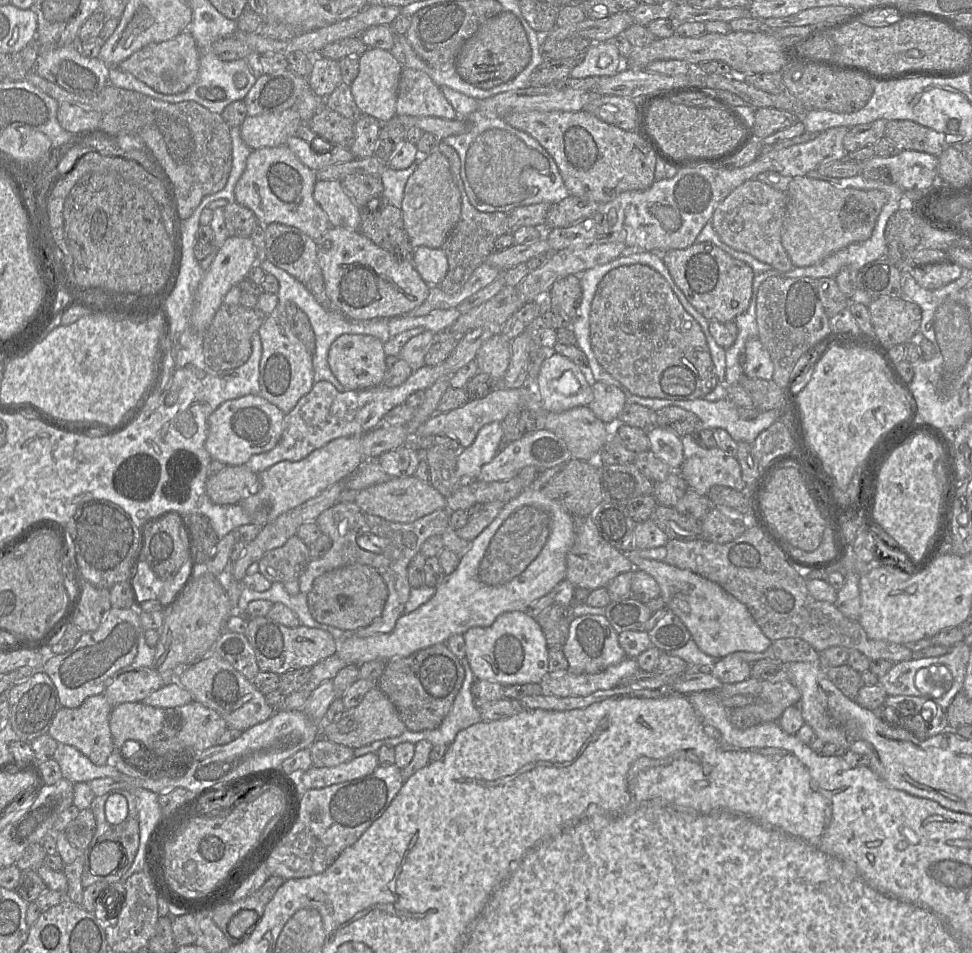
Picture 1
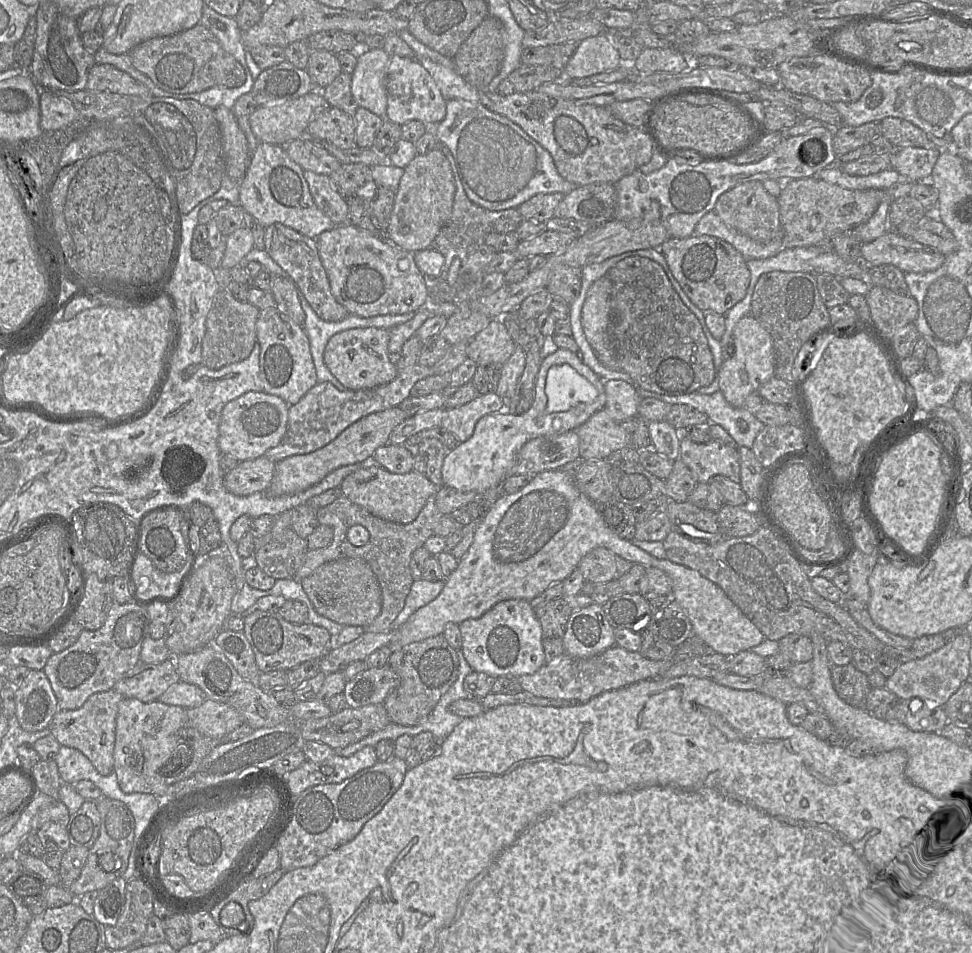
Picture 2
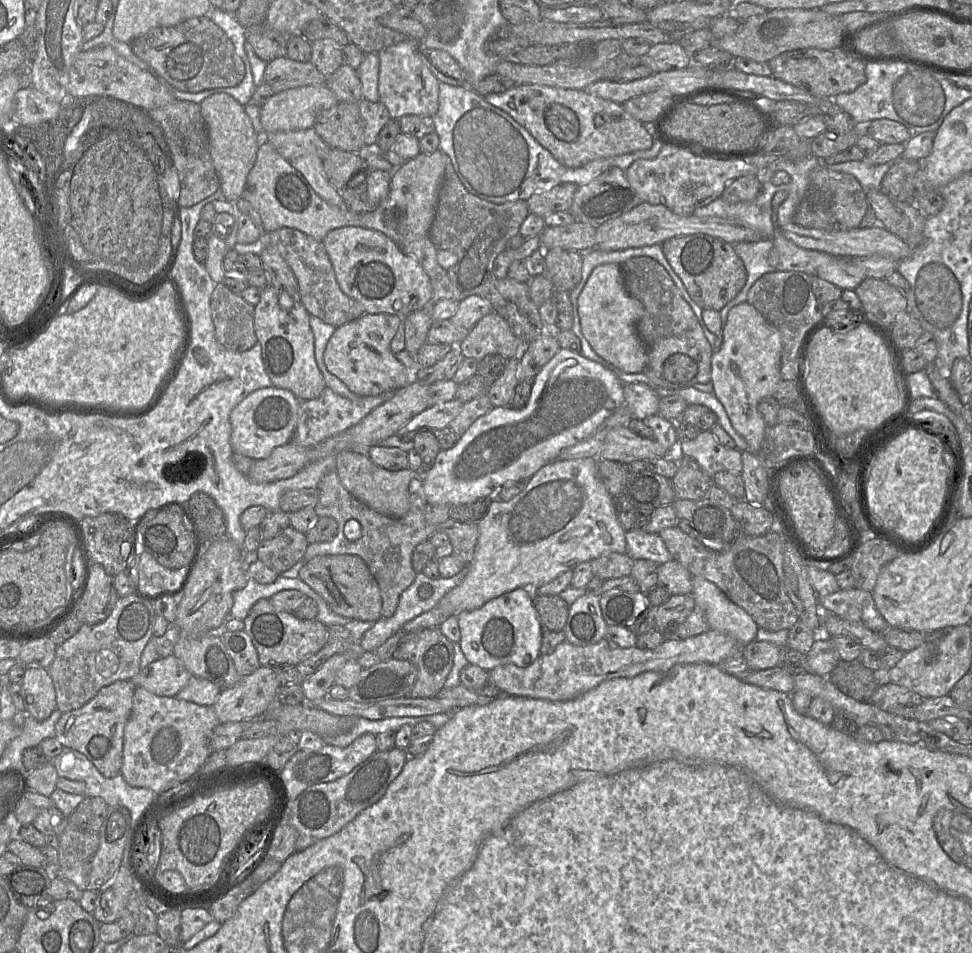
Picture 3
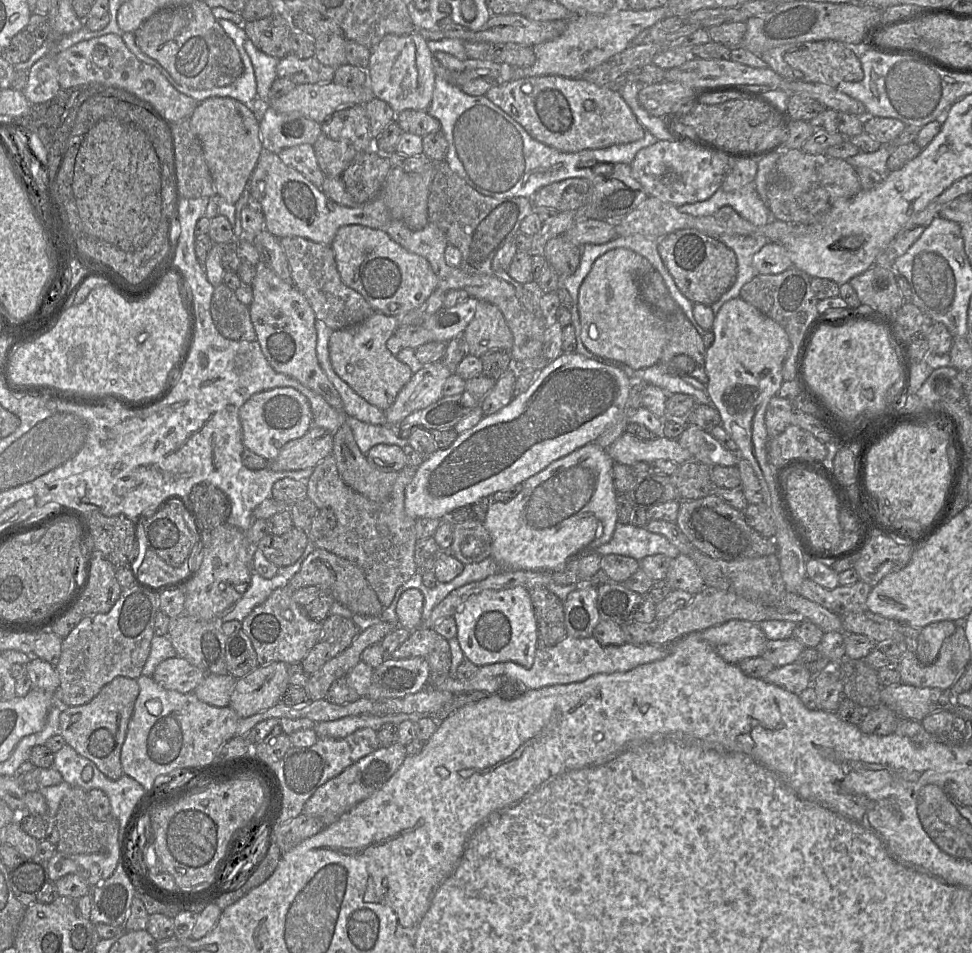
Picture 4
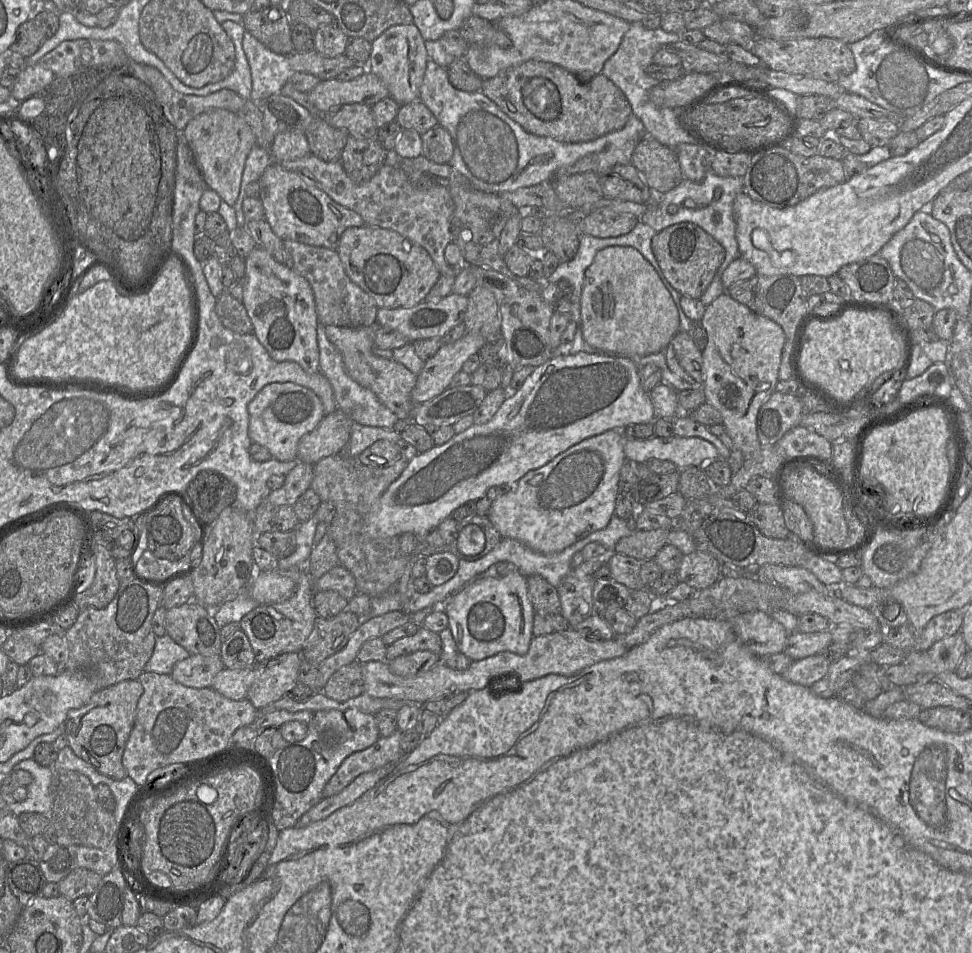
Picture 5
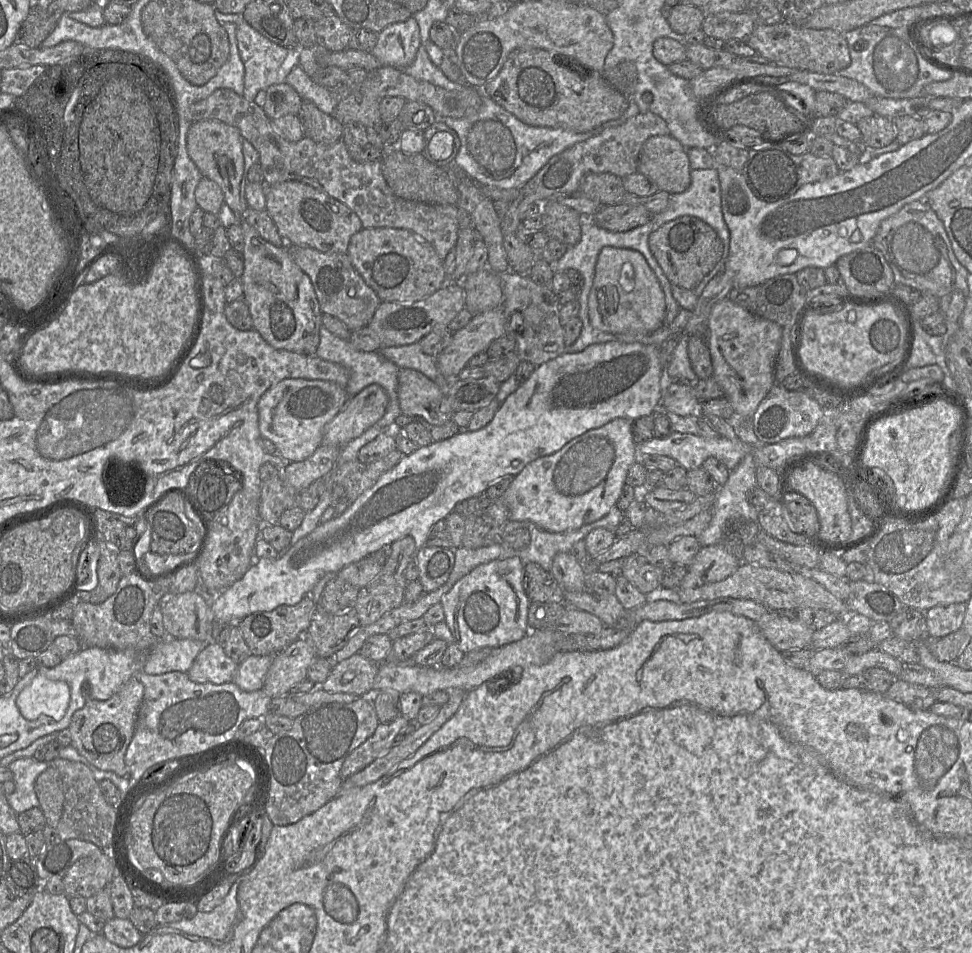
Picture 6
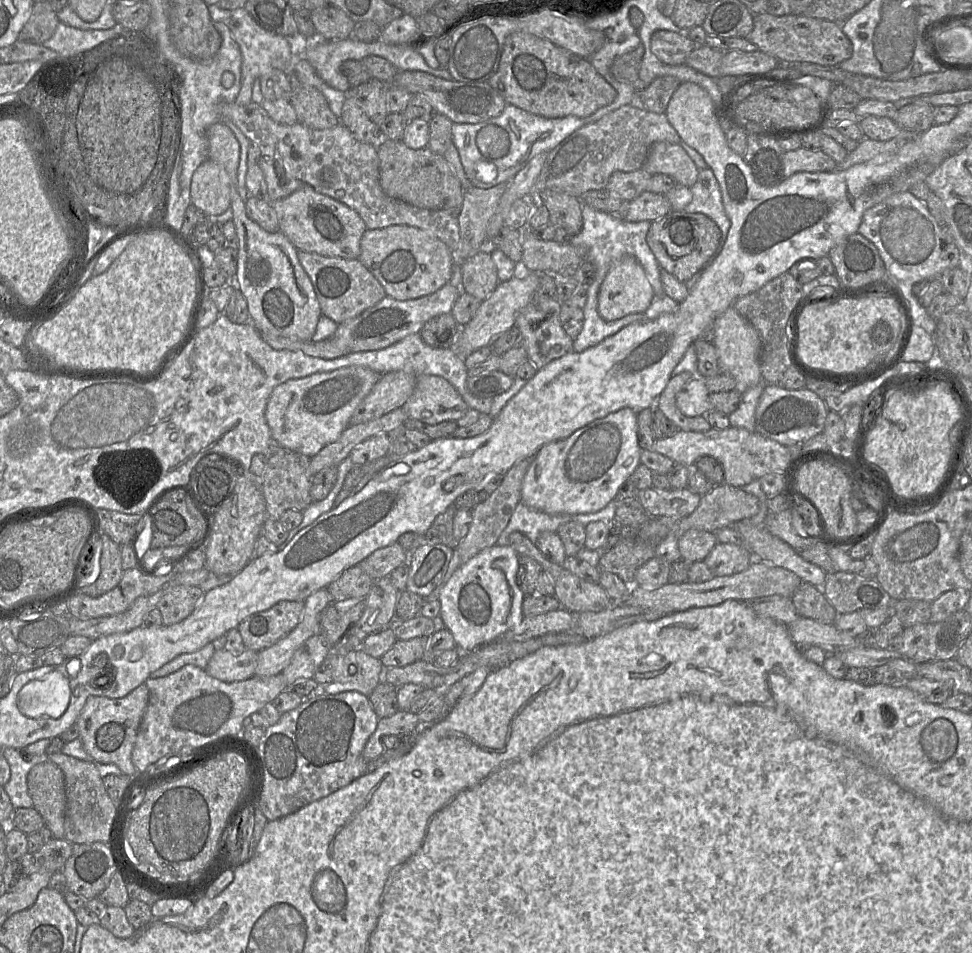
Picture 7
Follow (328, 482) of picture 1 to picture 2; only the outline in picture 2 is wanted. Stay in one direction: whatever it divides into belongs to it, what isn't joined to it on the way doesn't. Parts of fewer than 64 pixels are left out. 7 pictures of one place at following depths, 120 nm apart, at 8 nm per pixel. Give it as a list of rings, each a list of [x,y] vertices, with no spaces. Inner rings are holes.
[[[399,406],[369,414],[348,426],[326,446],[308,454],[293,455],[276,462],[274,476],[266,493],[271,496],[299,493],[342,466],[371,462],[374,452],[388,444],[393,429],[409,417],[411,416]]]

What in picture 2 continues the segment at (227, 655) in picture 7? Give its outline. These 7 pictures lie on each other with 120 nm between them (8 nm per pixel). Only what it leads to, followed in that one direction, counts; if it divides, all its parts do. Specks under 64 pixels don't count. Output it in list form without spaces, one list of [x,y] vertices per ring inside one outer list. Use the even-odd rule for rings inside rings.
[[[174,658],[159,664],[137,662],[113,687],[124,698],[136,698],[151,702],[158,698],[174,683],[180,681]]]

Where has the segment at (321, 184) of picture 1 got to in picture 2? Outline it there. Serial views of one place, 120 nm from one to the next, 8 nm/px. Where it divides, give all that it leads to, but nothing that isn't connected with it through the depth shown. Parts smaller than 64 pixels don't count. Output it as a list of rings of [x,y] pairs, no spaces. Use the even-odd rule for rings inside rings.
[[[303,170],[316,206],[337,225],[349,223],[347,200],[333,187],[330,177]]]

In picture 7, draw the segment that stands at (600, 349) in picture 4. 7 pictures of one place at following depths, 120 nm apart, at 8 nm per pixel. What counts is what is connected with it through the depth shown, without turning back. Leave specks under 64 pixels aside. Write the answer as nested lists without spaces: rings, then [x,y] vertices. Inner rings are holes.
[[[625,256],[610,267],[598,293],[598,313],[606,321],[642,313],[655,293],[641,264]]]

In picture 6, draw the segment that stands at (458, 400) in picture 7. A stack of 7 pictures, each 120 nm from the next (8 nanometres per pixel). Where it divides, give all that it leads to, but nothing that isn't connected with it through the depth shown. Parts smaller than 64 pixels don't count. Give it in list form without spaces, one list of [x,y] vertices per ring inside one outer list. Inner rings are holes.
[[[401,368],[398,371],[398,400],[401,413],[441,426],[452,420],[453,413],[444,413],[440,404],[444,390],[423,373]]]

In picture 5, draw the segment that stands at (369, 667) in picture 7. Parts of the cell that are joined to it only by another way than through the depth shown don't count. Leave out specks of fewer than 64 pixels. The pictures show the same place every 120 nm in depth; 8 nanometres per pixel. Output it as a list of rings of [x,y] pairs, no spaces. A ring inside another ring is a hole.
[[[356,660],[337,670],[328,680],[323,692],[338,702],[345,702],[365,693],[363,664]]]

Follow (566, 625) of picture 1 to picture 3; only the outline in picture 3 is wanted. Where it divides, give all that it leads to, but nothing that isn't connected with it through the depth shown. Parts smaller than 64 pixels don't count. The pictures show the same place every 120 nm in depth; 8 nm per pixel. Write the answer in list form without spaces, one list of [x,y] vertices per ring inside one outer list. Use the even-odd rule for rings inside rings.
[[[533,593],[533,604],[544,630],[555,632],[564,630],[570,606],[559,595]]]

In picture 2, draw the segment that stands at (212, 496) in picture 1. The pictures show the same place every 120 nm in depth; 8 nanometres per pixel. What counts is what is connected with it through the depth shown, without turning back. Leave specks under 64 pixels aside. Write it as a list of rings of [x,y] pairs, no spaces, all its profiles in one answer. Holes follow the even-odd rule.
[[[265,456],[241,461],[224,474],[224,487],[238,496],[266,492],[274,476],[275,464]]]

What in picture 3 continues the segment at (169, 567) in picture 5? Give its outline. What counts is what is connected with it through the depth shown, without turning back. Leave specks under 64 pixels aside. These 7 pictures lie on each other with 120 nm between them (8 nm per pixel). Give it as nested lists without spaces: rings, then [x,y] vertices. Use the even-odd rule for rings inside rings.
[[[143,552],[138,563],[139,590],[146,595],[158,591],[173,591],[186,572],[186,566],[171,570],[161,566],[148,552]]]

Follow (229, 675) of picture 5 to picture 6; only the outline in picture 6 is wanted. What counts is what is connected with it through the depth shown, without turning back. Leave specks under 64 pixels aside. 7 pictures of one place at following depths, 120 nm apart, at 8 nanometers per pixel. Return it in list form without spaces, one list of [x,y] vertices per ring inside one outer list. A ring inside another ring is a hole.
[[[250,655],[238,665],[232,682],[246,692],[263,689],[266,674],[274,656]]]

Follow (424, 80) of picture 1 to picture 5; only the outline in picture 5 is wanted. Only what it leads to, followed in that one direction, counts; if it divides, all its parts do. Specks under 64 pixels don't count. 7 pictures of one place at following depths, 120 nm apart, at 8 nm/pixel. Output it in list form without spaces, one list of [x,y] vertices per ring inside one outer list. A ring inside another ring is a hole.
[[[413,23],[392,26],[371,44],[372,52],[367,63],[367,70],[385,84],[389,97],[400,106],[418,101],[429,59],[425,41],[418,28]]]

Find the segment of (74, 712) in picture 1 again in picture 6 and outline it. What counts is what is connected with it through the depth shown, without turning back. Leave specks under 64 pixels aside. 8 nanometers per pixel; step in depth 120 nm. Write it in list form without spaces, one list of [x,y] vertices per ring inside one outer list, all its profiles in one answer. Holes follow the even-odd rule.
[[[133,676],[110,699],[87,701],[82,709],[73,714],[68,727],[71,745],[98,769],[129,777],[125,753],[134,735],[144,688],[138,677]]]

